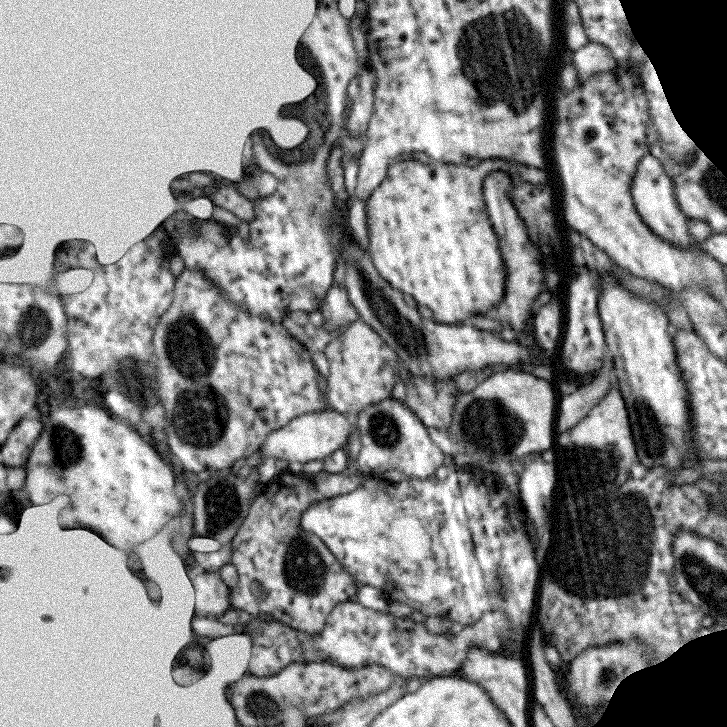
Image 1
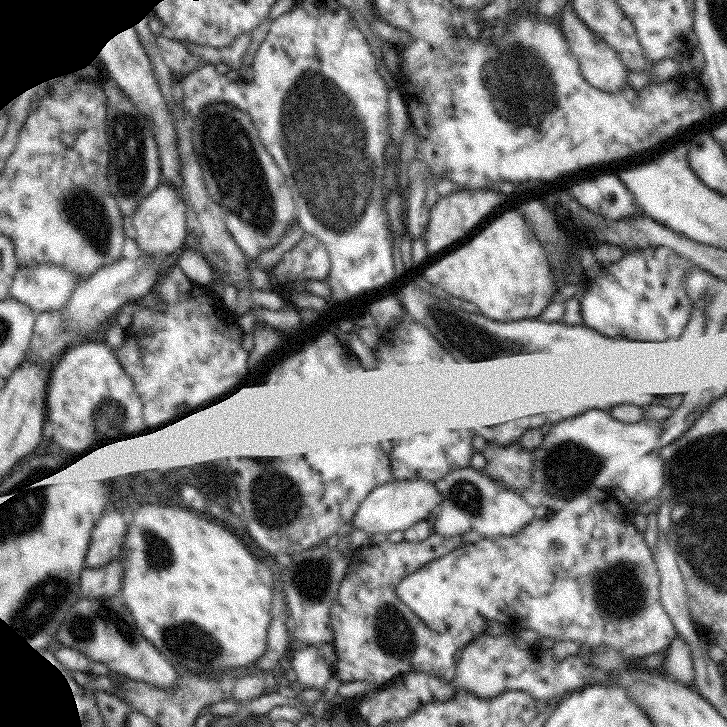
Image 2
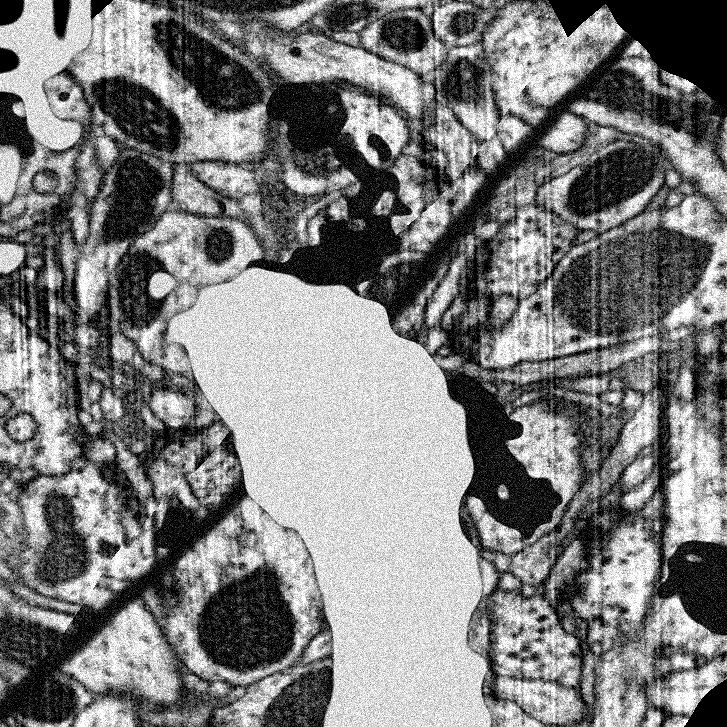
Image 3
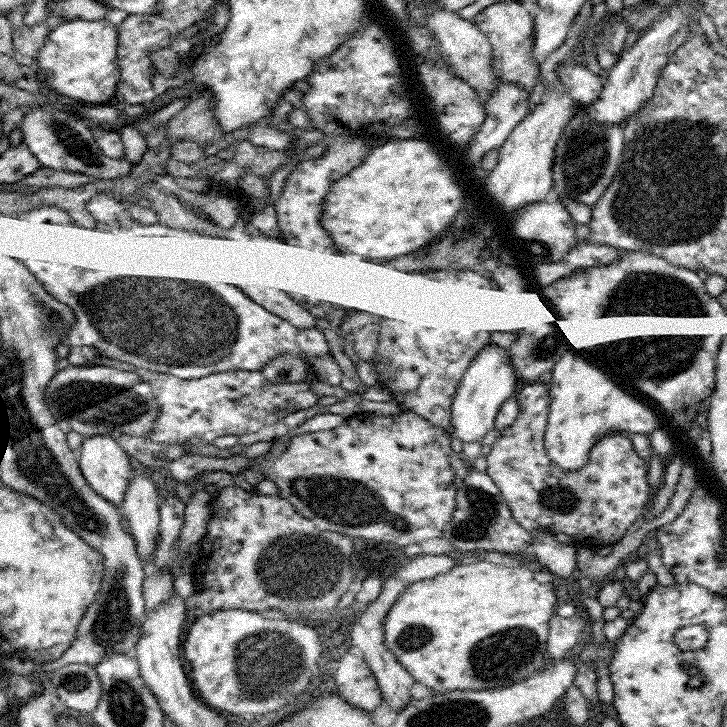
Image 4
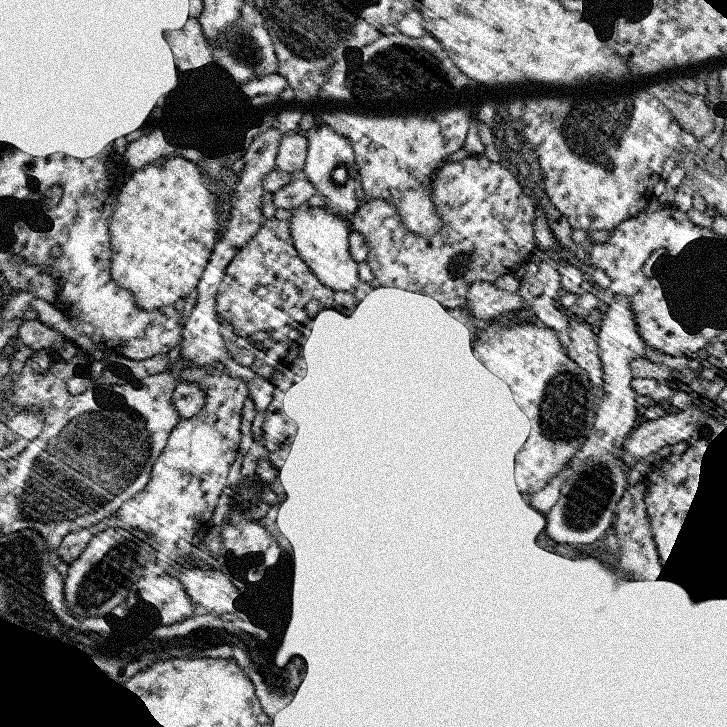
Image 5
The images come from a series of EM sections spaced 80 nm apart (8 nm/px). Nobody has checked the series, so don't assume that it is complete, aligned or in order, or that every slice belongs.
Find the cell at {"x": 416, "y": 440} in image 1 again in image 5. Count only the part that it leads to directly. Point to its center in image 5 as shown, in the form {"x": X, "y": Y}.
{"x": 331, "y": 163}

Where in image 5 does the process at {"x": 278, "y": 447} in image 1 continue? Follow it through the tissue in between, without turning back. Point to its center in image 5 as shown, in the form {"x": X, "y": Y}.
{"x": 323, "y": 240}

